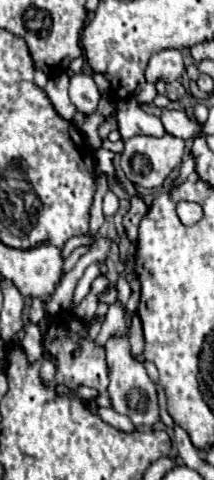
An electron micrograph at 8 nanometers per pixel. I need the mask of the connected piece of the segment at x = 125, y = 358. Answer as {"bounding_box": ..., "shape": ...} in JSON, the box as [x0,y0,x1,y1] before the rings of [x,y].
{"bounding_box":[106,333,158,427],"shape":[[[128,333],[110,337],[106,341],[106,361],[108,361],[108,395],[112,409],[130,417],[136,427],[152,427],[158,421],[158,399],[156,399],[156,385],[150,381],[144,365],[132,357]]]}

